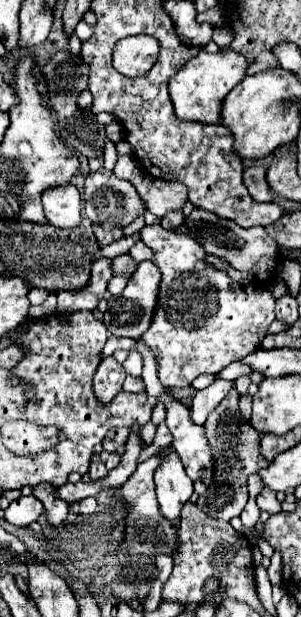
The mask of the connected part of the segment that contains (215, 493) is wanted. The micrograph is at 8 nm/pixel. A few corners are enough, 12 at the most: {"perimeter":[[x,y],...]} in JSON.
{"perimeter":[[238,391],[208,415],[214,483],[206,515],[238,517],[248,477],[268,465],[238,413]]}

